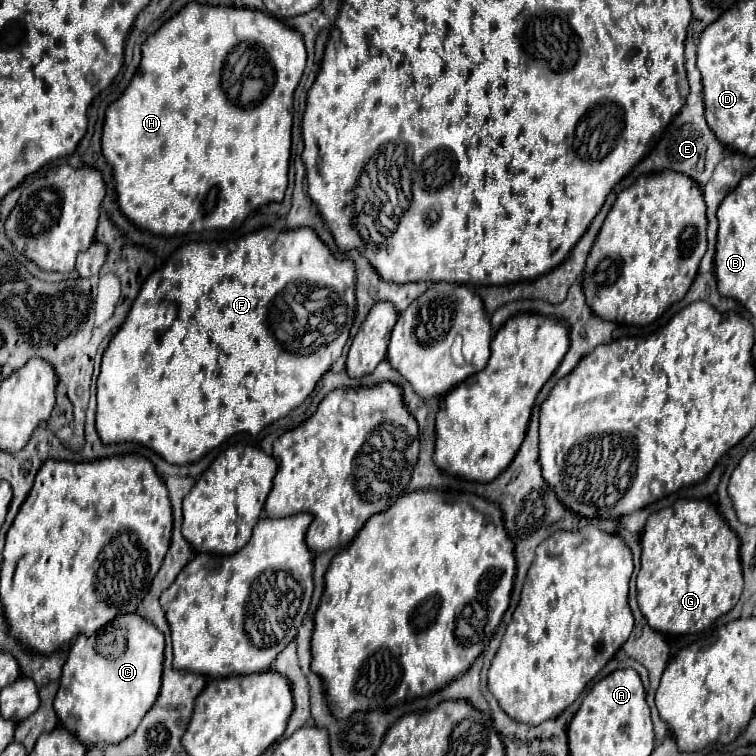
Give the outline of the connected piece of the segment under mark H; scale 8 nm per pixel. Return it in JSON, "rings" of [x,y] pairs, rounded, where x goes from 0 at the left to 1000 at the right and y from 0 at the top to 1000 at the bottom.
{"rings":[[[250,3],[226,26],[221,26],[205,45],[200,45],[189,58],[189,79],[176,101],[173,111],[157,132],[152,132],[139,148],[136,164],[136,206],[149,222],[155,270],[160,280],[187,304],[200,310],[231,312],[263,304],[298,304],[313,302],[337,275],[353,267],[372,267],[380,251],[380,228],[385,206],[385,167],[388,167],[388,122],[403,93],[403,58],[401,48],[372,32],[364,21],[332,13],[332,11],[306,11],[306,8],[269,8]]]}

